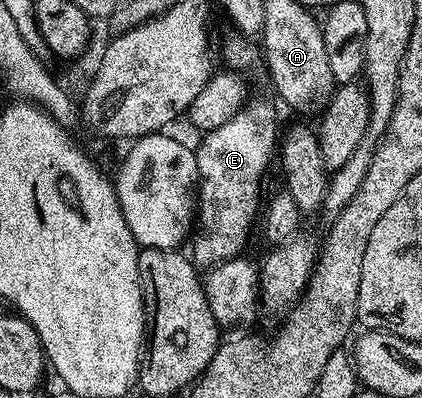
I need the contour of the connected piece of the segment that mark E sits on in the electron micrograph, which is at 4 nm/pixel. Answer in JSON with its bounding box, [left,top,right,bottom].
[191,99,279,266]

